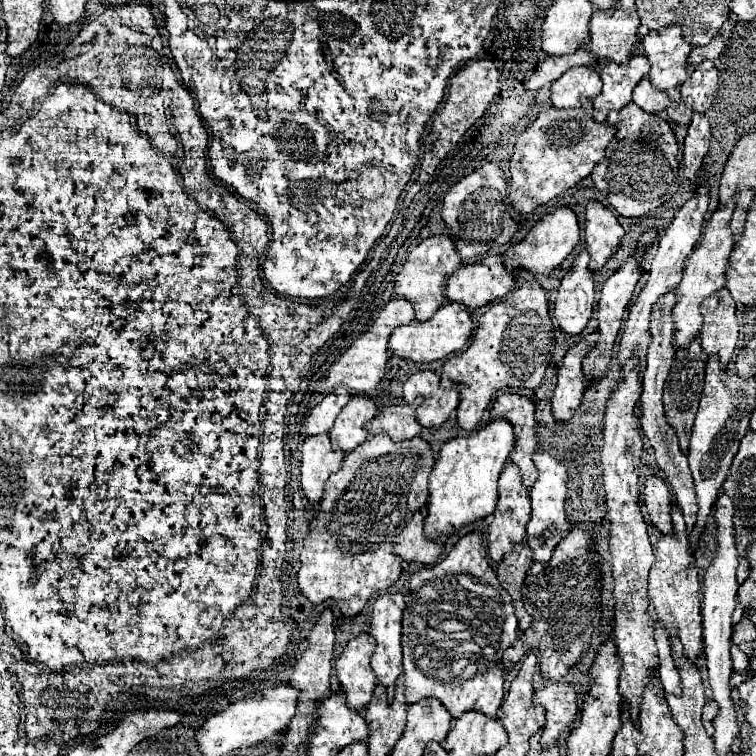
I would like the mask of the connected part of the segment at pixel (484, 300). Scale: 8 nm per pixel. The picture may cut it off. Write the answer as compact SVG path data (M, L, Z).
M503 255L485 257L477 263L463 265L447 281L445 297L465 303L467 307L483 307L505 297L517 279L517 271L505 269Z

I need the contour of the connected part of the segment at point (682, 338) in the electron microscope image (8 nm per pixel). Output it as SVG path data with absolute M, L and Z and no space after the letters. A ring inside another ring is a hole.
M729 201L725 207L719 207L711 219L705 225L701 241L695 245L691 255L685 261L683 267L683 279L677 285L677 303L673 307L673 323L675 323L675 333L673 333L673 345L675 349L687 349L687 345L697 337L697 333L703 327L703 317L699 313L701 301L711 297L715 291L725 287L725 269L729 261L729 253L733 249L733 235L729 229L733 213L733 201Z

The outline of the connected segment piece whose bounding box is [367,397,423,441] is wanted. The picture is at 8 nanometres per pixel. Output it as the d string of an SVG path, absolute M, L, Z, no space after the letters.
M417 397L413 403L401 403L401 405L389 405L385 407L373 421L367 423L367 429L371 433L385 431L393 441L411 439L421 433L421 423L415 417L415 411L423 403L423 397Z

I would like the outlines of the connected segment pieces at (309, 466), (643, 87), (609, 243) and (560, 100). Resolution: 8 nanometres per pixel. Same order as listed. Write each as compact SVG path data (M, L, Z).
M313 435L303 441L303 459L301 459L301 477L305 497L315 503L321 499L327 477L339 469L343 461L343 451L333 451L329 435Z
M649 79L639 81L639 85L633 91L633 103L639 105L643 111L647 113L659 113L671 105L675 105L679 101L679 89L657 89L651 85Z
M591 201L585 211L585 245L591 255L589 269L601 269L621 243L623 227L609 207L599 201Z
M571 67L551 85L551 103L555 107L581 105L581 97L595 99L601 93L603 81L593 67Z

